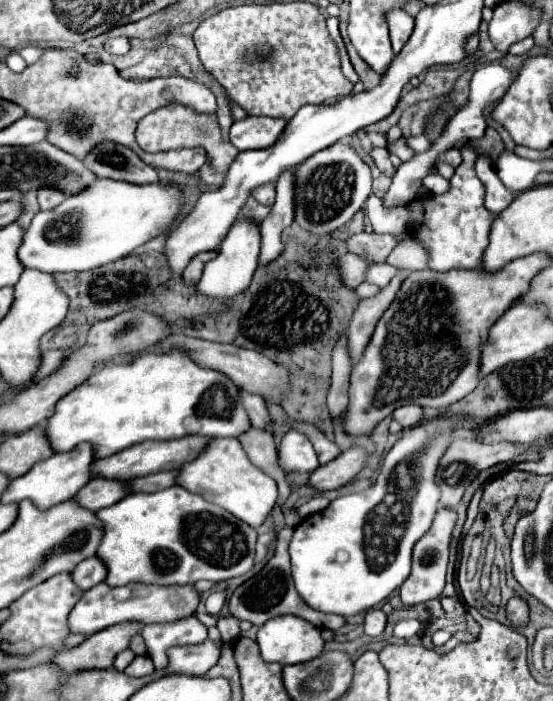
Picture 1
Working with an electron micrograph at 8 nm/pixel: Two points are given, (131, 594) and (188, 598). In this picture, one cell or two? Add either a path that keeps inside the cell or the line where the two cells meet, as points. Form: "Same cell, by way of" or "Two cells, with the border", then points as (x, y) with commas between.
Same cell, by way of (160, 593)

